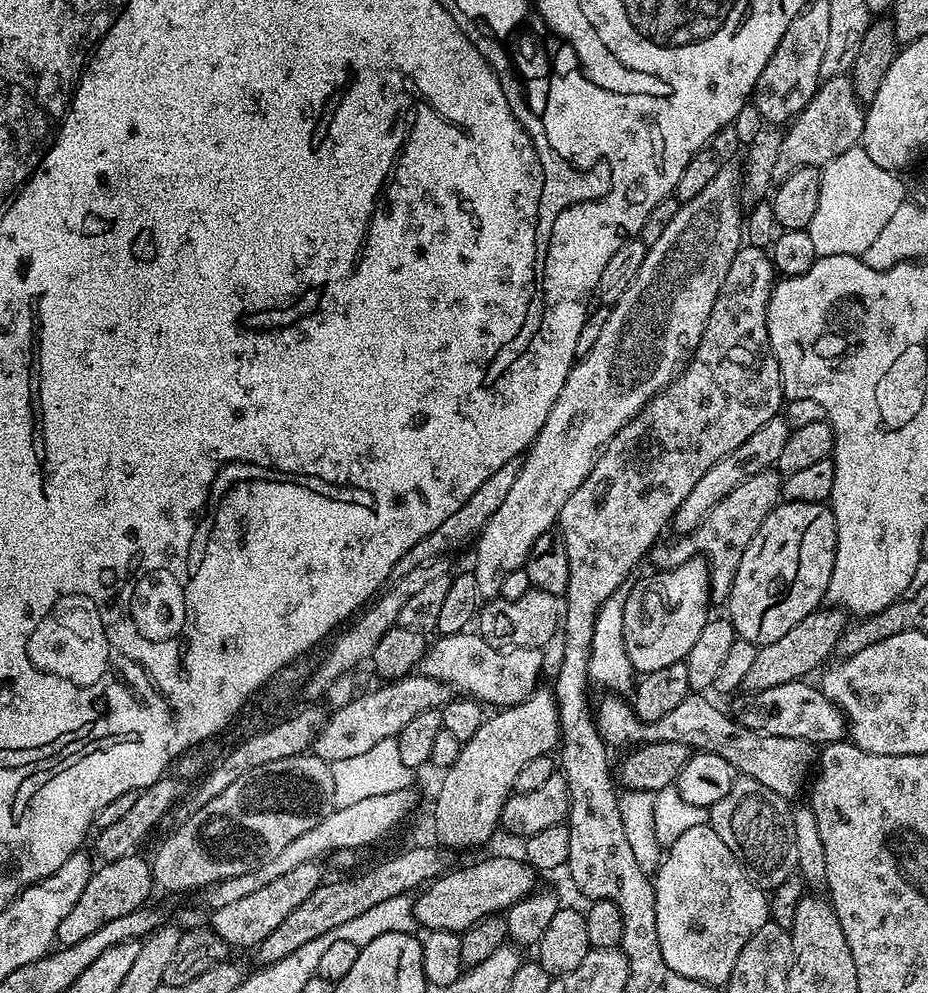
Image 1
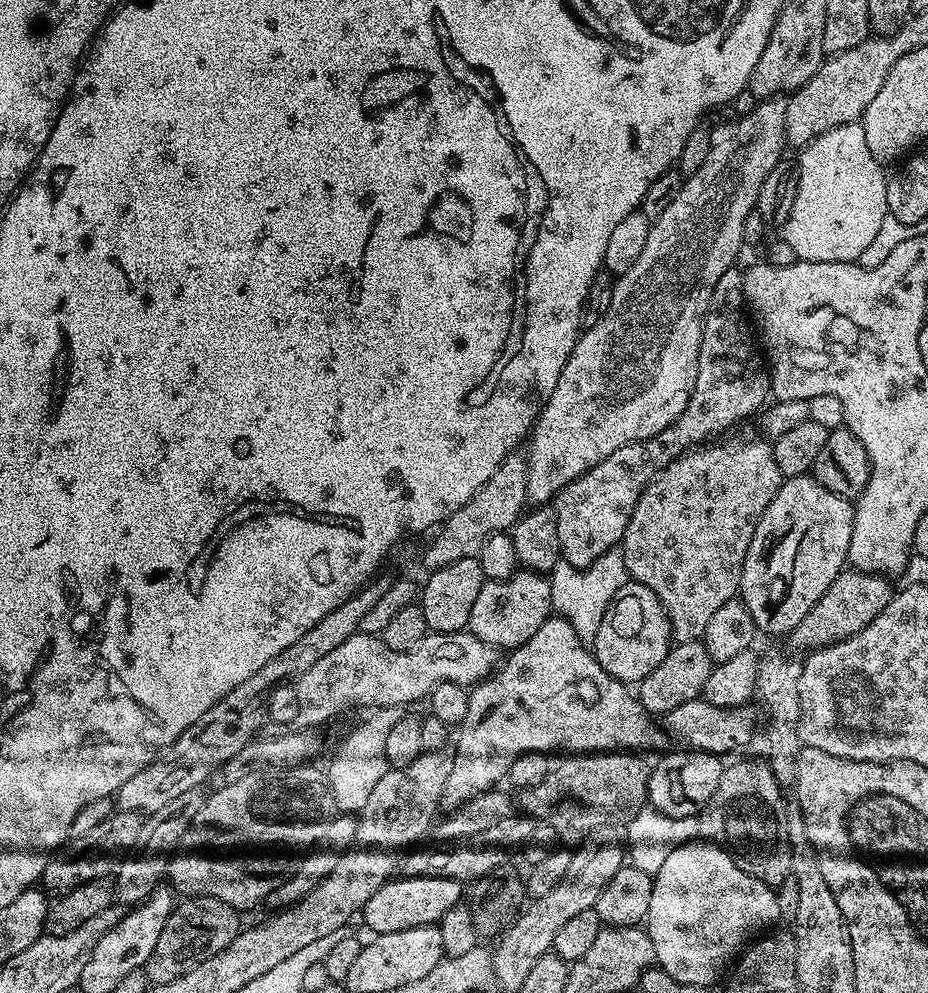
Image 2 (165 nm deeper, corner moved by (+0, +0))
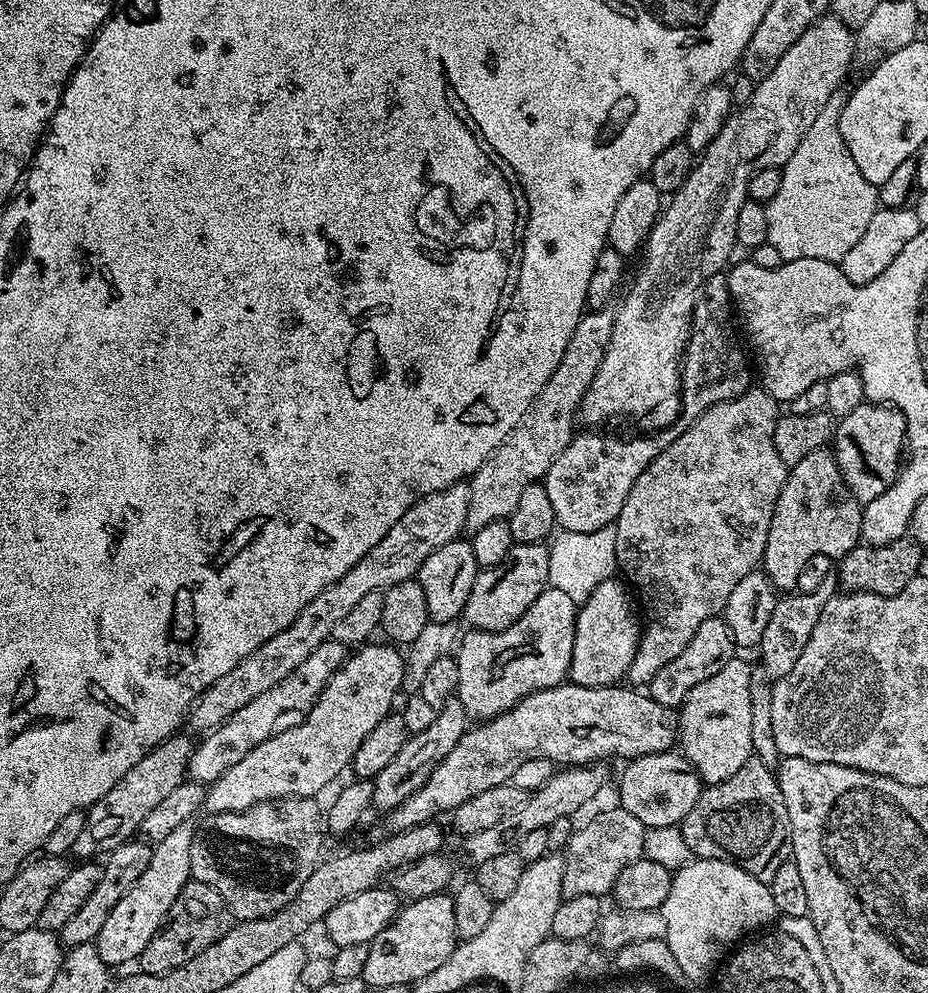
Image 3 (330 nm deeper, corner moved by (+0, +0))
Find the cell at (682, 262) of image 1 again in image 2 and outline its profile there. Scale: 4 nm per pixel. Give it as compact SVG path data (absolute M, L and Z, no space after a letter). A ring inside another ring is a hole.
M780 98L759 101L756 108L750 110L750 114L741 116L735 121L737 123L736 129L725 140L717 139L713 143L710 154L706 154L706 162L702 162L702 166L698 166L698 170L685 179L682 190L678 190L678 198L674 198L674 202L670 202L670 207L657 220L652 221L652 229L646 238L646 246L642 249L638 262L634 262L634 266L630 266L630 270L623 272L613 283L610 306L602 313L600 321L594 326L584 328L581 331L580 339L576 341L574 350L558 378L558 386L554 386L554 394L550 394L550 398L544 403L539 418L532 425L530 439L526 444L526 449L528 448L528 452L526 451L528 461L526 490L528 491L528 499L533 505L544 506L555 501L556 495L567 484L574 482L594 466L598 466L598 462L610 458L610 454L614 454L614 450L618 450L635 440L654 438L654 434L666 430L666 426L670 426L686 410L686 406L690 402L690 394L694 390L694 382L698 378L698 354L702 342L704 315L708 312L708 303L710 302L710 294L714 290L714 282L718 282L718 278L722 278L722 274L726 274L726 270L730 270L737 263L736 255L739 254L740 248L745 247L742 226L746 222L746 214L754 211L758 190L762 186L766 174L770 174L770 170L774 170L776 163L785 155L786 108L787 103Z

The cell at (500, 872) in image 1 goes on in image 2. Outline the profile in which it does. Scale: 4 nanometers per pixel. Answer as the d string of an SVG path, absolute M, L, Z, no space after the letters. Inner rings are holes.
M393 878L374 890L370 902L366 902L362 913L362 921L369 928L369 933L381 936L394 934L394 930L410 930L418 926L439 925L442 914L450 910L450 906L461 903L461 881L448 878Z

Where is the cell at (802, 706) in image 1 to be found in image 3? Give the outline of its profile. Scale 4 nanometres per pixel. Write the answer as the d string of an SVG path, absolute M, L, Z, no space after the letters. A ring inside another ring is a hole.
M565 682L538 690L526 698L519 700L510 710L498 714L493 720L485 720L469 727L462 734L458 746L442 758L430 778L406 802L387 813L389 833L410 830L419 824L426 824L437 819L439 812L451 813L453 808L462 806L474 794L482 794L485 790L494 790L494 786L502 786L511 781L514 770L522 766L530 758L550 758L557 766L579 766L593 762L611 761L611 756L619 762L636 760L640 756L653 756L659 752L669 751L677 743L680 734L680 717L677 709L662 706L662 702L654 702L654 698L632 686L613 686L610 688L587 688L571 682Z

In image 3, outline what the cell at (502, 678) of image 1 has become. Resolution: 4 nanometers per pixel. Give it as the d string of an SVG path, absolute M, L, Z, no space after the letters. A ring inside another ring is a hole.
M331 639L322 642L322 646L314 649L314 654L302 662L295 670L290 670L278 686L270 686L266 694L258 694L254 702L246 702L238 714L234 714L224 724L219 724L203 737L204 740L195 745L192 750L192 761L188 763L188 776L199 784L211 786L230 766L235 766L262 742L266 742L274 734L292 728L307 716L309 710L320 700L322 690L330 682L330 678L343 666L346 659L345 645Z

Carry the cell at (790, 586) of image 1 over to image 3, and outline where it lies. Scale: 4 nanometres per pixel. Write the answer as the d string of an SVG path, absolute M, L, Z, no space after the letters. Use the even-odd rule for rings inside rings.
M827 447L814 450L814 454L806 454L802 462L789 467L782 494L778 494L778 502L774 506L762 571L768 575L776 589L795 589L804 567L815 556L842 558L857 547L862 540L861 526L862 506L856 501L854 494L850 494L838 470L835 455Z

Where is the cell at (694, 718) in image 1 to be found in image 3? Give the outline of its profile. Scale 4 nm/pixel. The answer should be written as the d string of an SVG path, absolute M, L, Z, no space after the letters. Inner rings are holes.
M547 587L538 598L534 598L534 606L514 622L506 630L497 632L478 632L468 630L459 637L458 647L454 655L458 662L458 686L455 699L462 702L464 712L469 721L483 722L493 720L498 714L513 708L522 698L534 694L538 690L553 688L568 680L570 658L574 652L574 630L578 606L574 598L569 598L563 590Z

